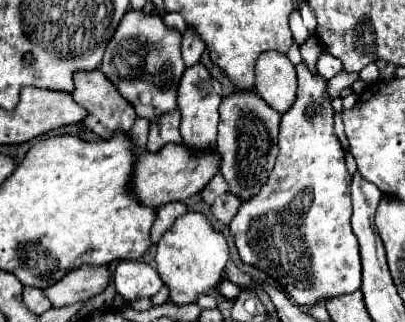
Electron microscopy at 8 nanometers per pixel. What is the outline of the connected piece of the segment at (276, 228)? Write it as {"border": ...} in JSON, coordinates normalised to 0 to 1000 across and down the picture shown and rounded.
{"border":[[[746,196],[746,202],[731,202],[731,227],[736,227],[736,301],[731,301],[731,320],[721,326],[721,339],[711,351],[696,357],[696,382],[691,382],[691,438],[686,438],[686,457],[691,457],[691,475],[686,475],[686,500],[681,500],[681,519],[662,556],[662,568],[647,581],[647,593],[622,612],[617,624],[602,624],[598,643],[588,649],[583,674],[573,680],[573,693],[563,699],[568,705],[568,724],[578,736],[578,755],[583,755],[583,773],[588,773],[588,792],[598,804],[598,817],[607,823],[622,823],[652,848],[662,848],[672,866],[681,866],[701,904],[711,910],[716,935],[731,941],[731,947],[780,947],[790,935],[805,935],[805,929],[820,929],[820,922],[840,922],[840,916],[854,916],[854,910],[874,910],[889,898],[889,879],[894,879],[894,829],[889,829],[889,767],[884,767],[884,742],[864,705],[864,674],[869,674],[869,637],[864,637],[864,543],[854,531],[854,512],[849,512],[849,469],[844,469],[844,450],[840,438],[825,425],[825,345],[820,345],[820,314],[810,307],[810,289],[805,289],[805,245],[800,239],[775,239],[760,208]]]}

